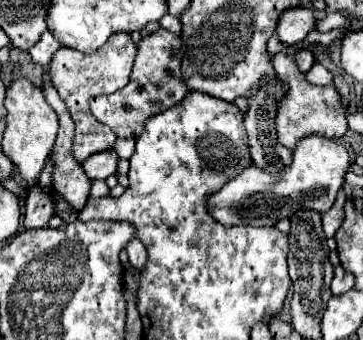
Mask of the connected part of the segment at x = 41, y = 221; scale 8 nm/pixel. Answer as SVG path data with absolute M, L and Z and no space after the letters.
M32 186L28 200L26 200L24 226L26 228L46 228L52 214L54 214L54 206L50 202L48 190L44 190L42 186Z

